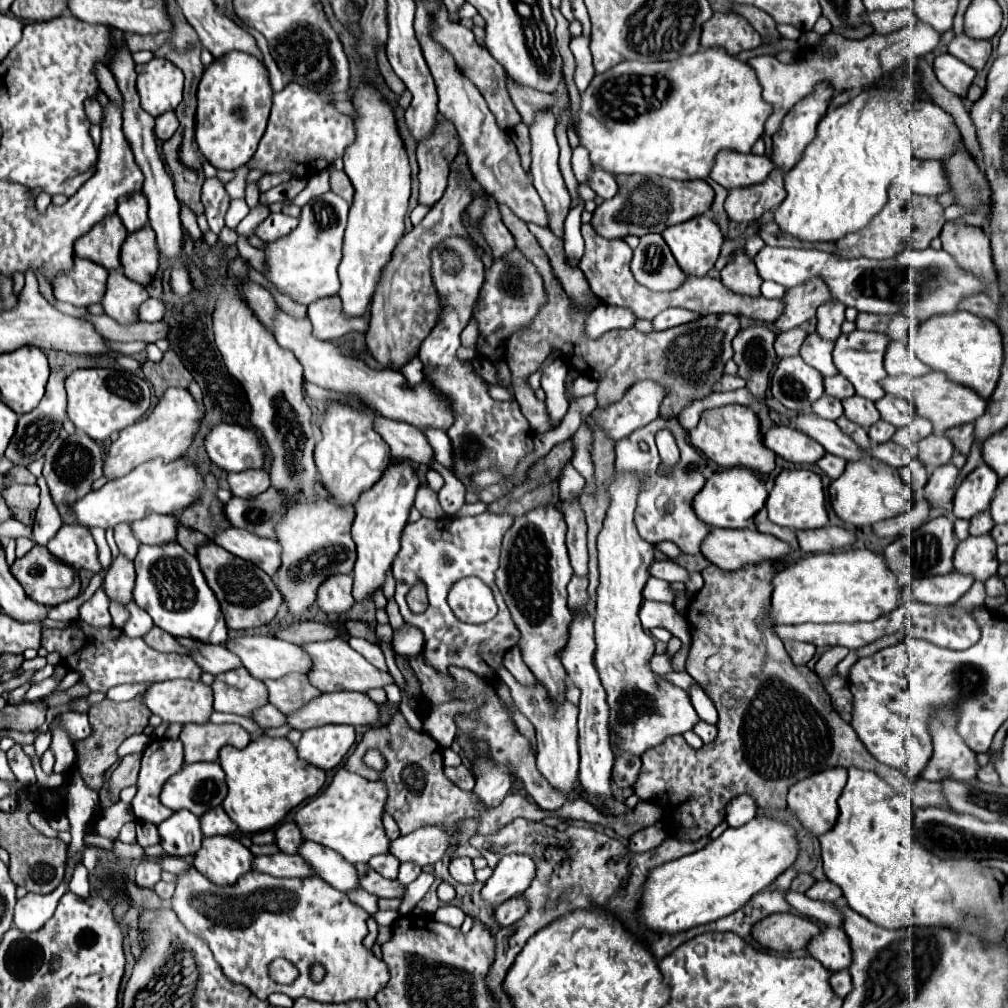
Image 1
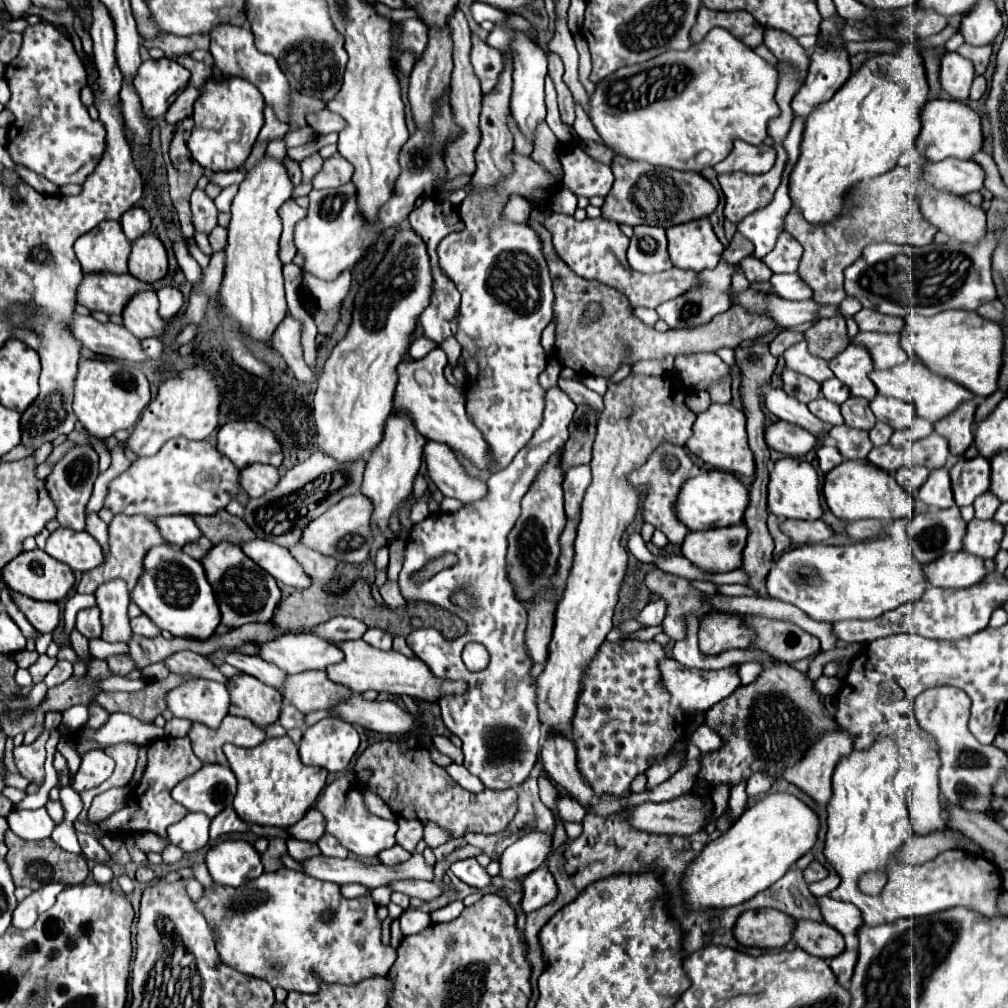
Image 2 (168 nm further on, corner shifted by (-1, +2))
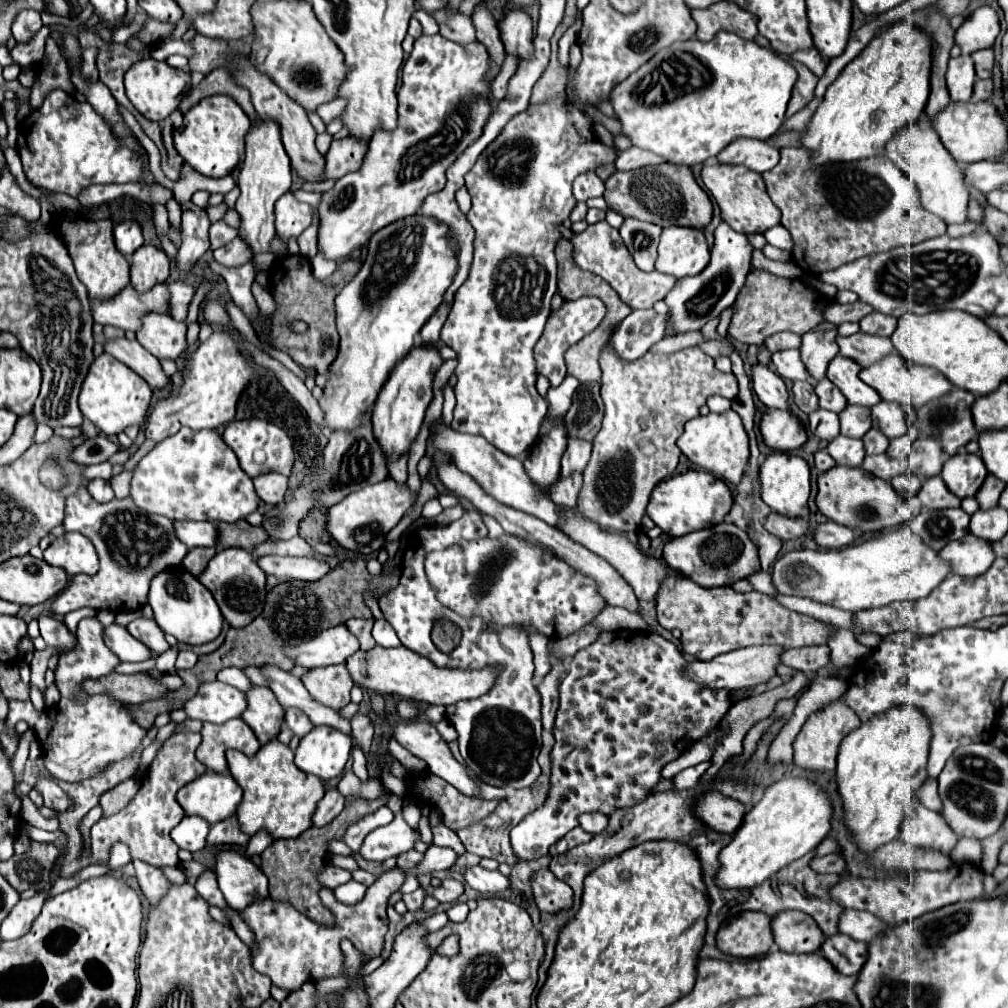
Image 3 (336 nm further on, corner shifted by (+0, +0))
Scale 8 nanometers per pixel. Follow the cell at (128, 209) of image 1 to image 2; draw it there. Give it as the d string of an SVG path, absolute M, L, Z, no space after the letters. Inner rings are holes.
M132 207L128 209L122 217L120 217L120 223L122 223L122 229L124 229L124 235L134 241L136 237L142 237L144 233L148 233L150 229L150 217L148 213L142 209L142 207Z

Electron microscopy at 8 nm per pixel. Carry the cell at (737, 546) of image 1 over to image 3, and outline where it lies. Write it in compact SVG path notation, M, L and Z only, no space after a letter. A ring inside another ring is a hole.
M717 523L709 529L693 531L683 537L671 539L663 547L663 559L667 567L679 571L683 577L689 577L701 587L733 585L735 581L745 579L759 571L755 543L749 539L747 531L735 527L733 523Z

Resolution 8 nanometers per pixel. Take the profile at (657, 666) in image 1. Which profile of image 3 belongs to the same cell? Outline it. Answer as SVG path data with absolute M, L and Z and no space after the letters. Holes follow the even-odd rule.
M811 645L811 647L789 649L787 653L783 653L783 665L795 667L795 669L803 671L805 675L811 675L817 669L829 665L829 647L827 645Z

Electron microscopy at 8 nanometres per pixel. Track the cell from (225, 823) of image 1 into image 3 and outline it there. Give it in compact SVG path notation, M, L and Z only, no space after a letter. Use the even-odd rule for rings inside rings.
M231 817L231 819L225 819L221 823L211 825L211 831L207 835L207 843L211 843L211 845L239 845L239 847L245 847L247 841L249 841L249 835L245 835L239 829L237 817Z

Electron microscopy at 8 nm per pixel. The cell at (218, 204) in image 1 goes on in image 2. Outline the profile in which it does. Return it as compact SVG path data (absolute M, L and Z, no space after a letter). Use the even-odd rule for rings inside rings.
M194 189L190 207L192 207L192 221L196 231L210 233L218 225L218 209L214 205L214 199L210 199L204 189Z

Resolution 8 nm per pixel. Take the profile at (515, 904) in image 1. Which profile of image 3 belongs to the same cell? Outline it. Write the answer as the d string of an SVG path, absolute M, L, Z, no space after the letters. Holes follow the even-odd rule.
M549 869L537 871L531 877L531 881L533 881L535 903L541 911L559 913L563 909L573 907L573 889L567 883L559 881Z

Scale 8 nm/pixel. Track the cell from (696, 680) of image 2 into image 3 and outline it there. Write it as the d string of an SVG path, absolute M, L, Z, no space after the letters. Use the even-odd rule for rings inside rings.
M753 645L753 647L745 647L745 649L737 649L725 655L719 655L717 659L711 661L695 661L689 663L689 675L697 677L701 683L705 683L707 687L713 689L747 689L747 687L755 687L759 683L767 683L773 675L777 665L781 665L781 655L785 649L775 647L775 645Z

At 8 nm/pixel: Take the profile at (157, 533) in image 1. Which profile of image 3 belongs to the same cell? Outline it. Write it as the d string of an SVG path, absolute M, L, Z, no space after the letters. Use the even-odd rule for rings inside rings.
M181 521L175 523L177 537L189 547L215 547L217 545L217 525L209 521Z

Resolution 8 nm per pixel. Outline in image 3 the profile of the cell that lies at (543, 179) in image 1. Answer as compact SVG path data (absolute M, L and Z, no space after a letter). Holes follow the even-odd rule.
M511 9L503 23L499 23L501 41L505 49L517 57L527 57L533 51L533 21L527 11Z

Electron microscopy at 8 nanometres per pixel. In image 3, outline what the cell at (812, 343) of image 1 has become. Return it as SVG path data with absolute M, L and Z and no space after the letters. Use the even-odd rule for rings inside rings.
M785 349L785 351L777 351L771 355L771 367L777 375L781 375L783 379L789 381L805 381L809 379L805 365L801 363L799 357L799 349Z

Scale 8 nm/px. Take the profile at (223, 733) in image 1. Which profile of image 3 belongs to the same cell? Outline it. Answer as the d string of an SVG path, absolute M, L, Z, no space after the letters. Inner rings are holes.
M231 719L223 725L203 723L201 735L203 741L197 747L197 759L215 773L227 773L227 749L237 749L247 757L253 757L261 747L249 725L243 723L243 719Z

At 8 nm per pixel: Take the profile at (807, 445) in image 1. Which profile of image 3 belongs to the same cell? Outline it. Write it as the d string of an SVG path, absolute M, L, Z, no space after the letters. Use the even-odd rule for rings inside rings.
M767 409L761 417L759 431L765 443L775 451L793 451L807 441L807 433L791 411Z

